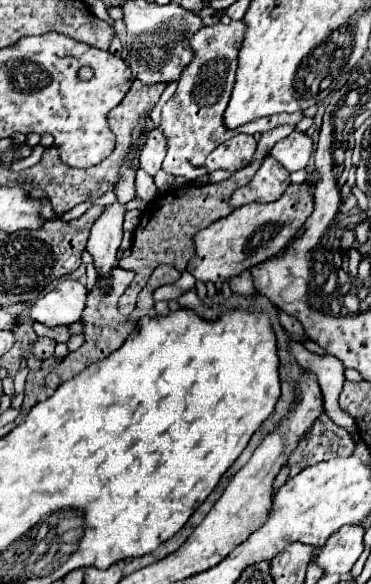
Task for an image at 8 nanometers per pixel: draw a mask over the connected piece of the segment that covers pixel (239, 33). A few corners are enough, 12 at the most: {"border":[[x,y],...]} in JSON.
{"border":[[245,20],[193,34],[193,62],[163,106],[163,170],[197,180],[233,134],[297,126],[275,114],[229,130]]}

